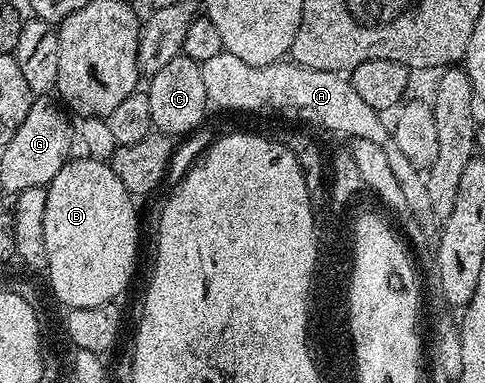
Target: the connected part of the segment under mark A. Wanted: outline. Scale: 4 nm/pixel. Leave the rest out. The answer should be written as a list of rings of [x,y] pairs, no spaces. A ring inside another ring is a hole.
[[[225,51],[207,59],[201,66],[206,96],[214,107],[233,112],[293,112],[303,122],[331,132],[345,131],[352,139],[380,134],[387,128],[384,119],[358,97],[350,79],[342,73],[313,70],[292,60],[265,67],[249,66],[237,55]]]

